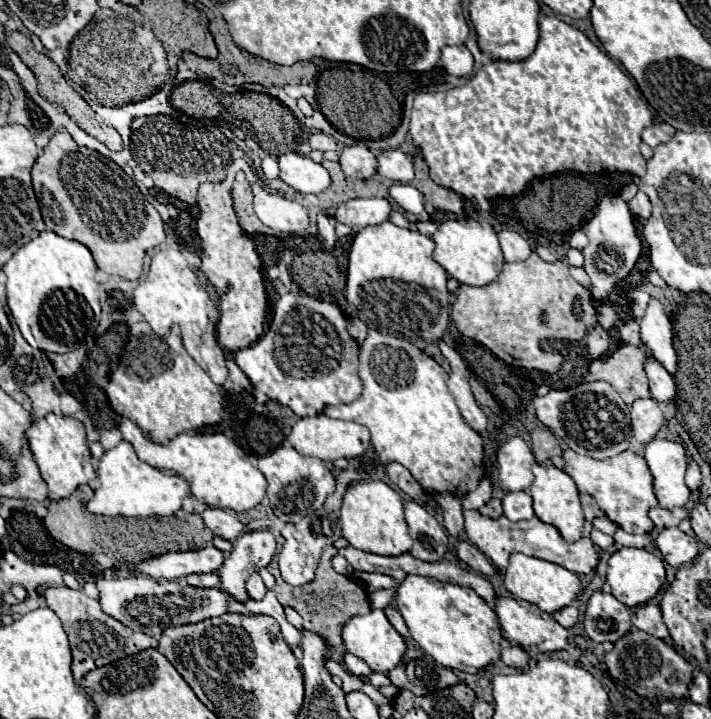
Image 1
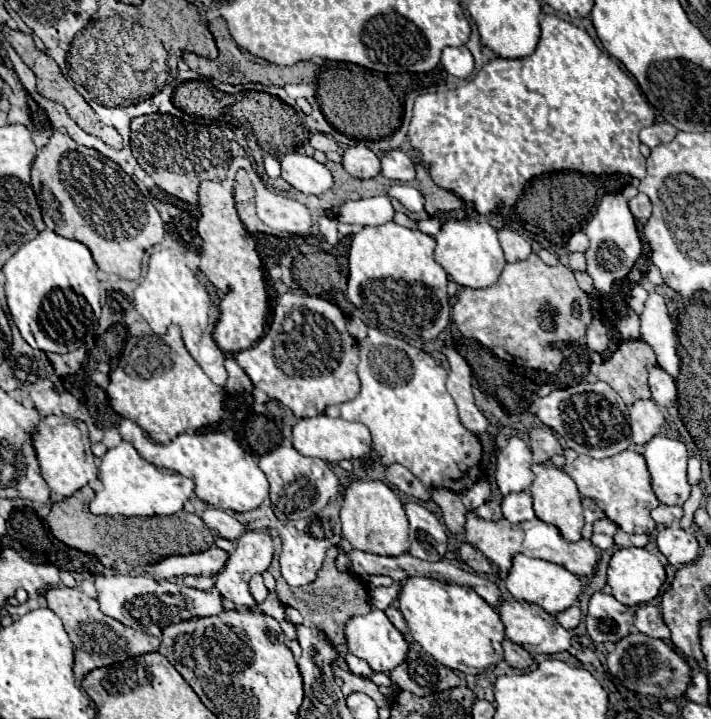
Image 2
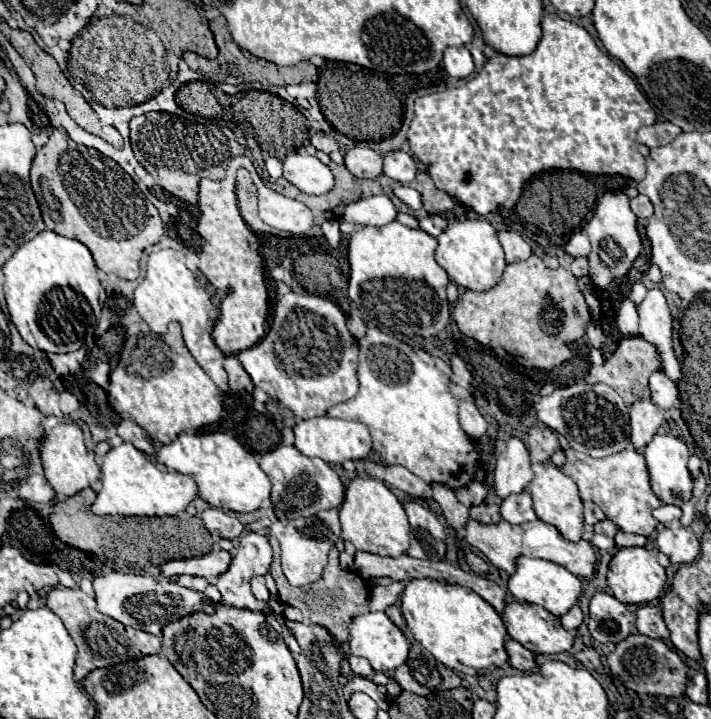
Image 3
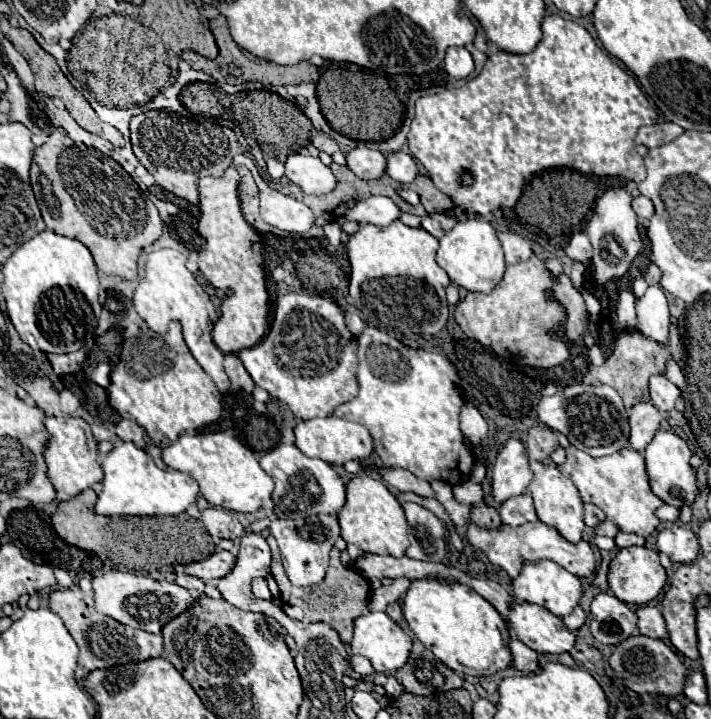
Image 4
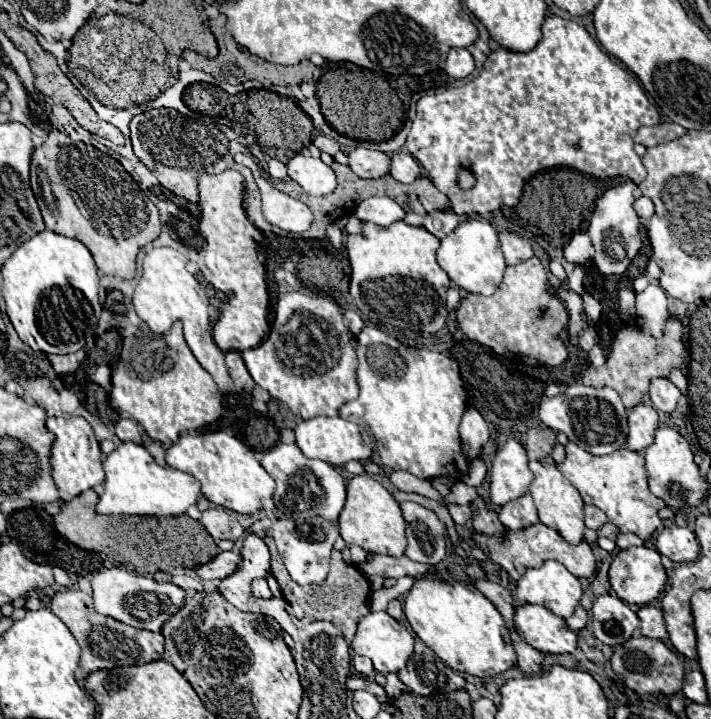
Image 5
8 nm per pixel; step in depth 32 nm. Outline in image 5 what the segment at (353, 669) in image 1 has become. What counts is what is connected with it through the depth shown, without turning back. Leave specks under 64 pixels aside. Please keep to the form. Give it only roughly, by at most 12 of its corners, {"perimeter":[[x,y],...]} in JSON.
{"perimeter":[[352,656],[352,668],[364,678],[374,676],[366,656]]}

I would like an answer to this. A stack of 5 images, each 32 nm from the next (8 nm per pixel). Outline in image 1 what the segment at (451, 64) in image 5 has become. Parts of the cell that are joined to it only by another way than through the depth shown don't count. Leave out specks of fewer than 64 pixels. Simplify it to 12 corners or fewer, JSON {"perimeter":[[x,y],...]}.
{"perimeter":[[464,44],[442,48],[448,74],[468,76],[474,58]]}

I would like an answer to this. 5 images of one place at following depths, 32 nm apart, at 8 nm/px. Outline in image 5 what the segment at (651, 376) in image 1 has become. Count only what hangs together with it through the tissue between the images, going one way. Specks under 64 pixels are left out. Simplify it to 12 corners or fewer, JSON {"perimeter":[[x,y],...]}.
{"perimeter":[[652,378],[650,400],[656,410],[672,412],[680,390],[668,378]]}

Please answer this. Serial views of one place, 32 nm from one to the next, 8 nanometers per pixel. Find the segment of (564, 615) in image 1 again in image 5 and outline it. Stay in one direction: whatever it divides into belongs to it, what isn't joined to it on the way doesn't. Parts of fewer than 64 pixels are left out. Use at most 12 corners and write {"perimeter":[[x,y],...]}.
{"perimeter":[[582,606],[566,618],[570,630],[578,632],[588,624]]}

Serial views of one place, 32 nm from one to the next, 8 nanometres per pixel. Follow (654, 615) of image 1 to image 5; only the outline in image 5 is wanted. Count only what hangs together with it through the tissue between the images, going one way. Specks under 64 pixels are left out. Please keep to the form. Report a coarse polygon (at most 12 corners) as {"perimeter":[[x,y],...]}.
{"perimeter":[[658,606],[638,610],[644,636],[668,638],[664,616]]}

